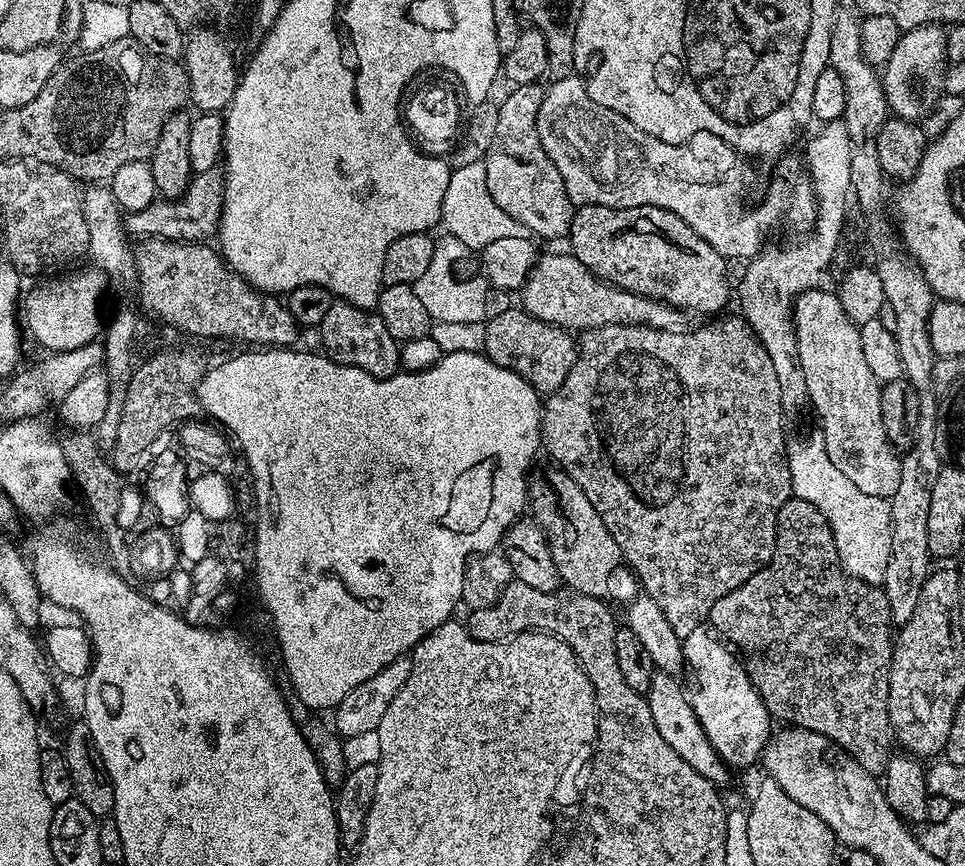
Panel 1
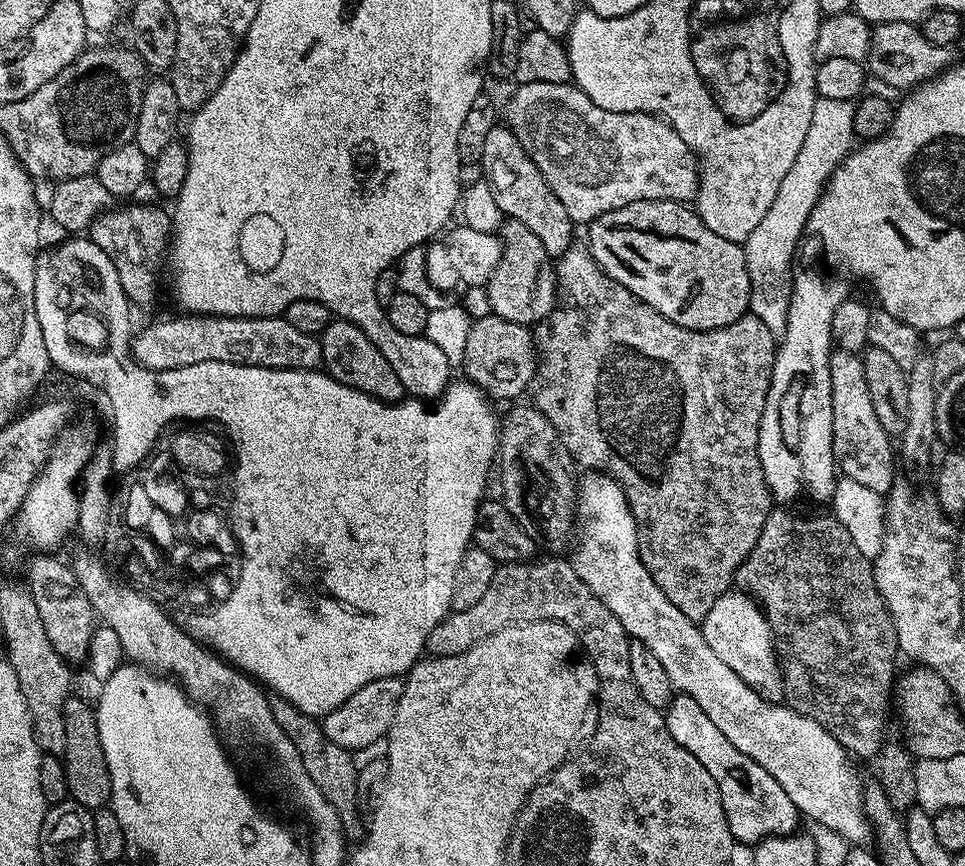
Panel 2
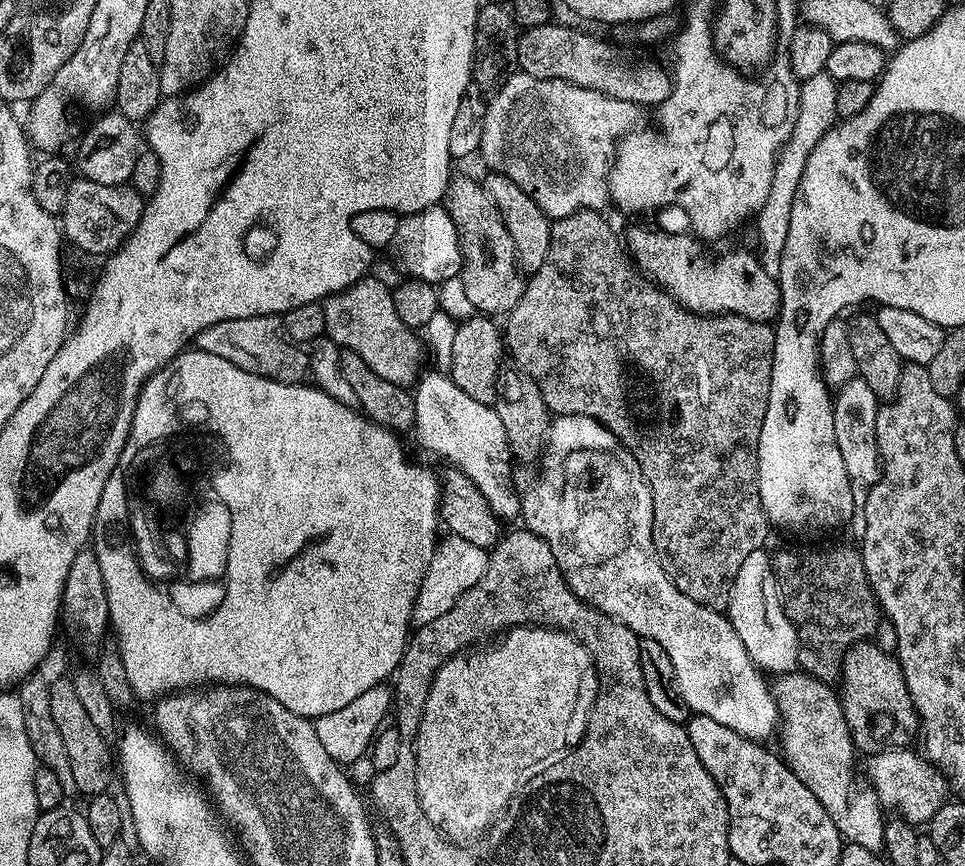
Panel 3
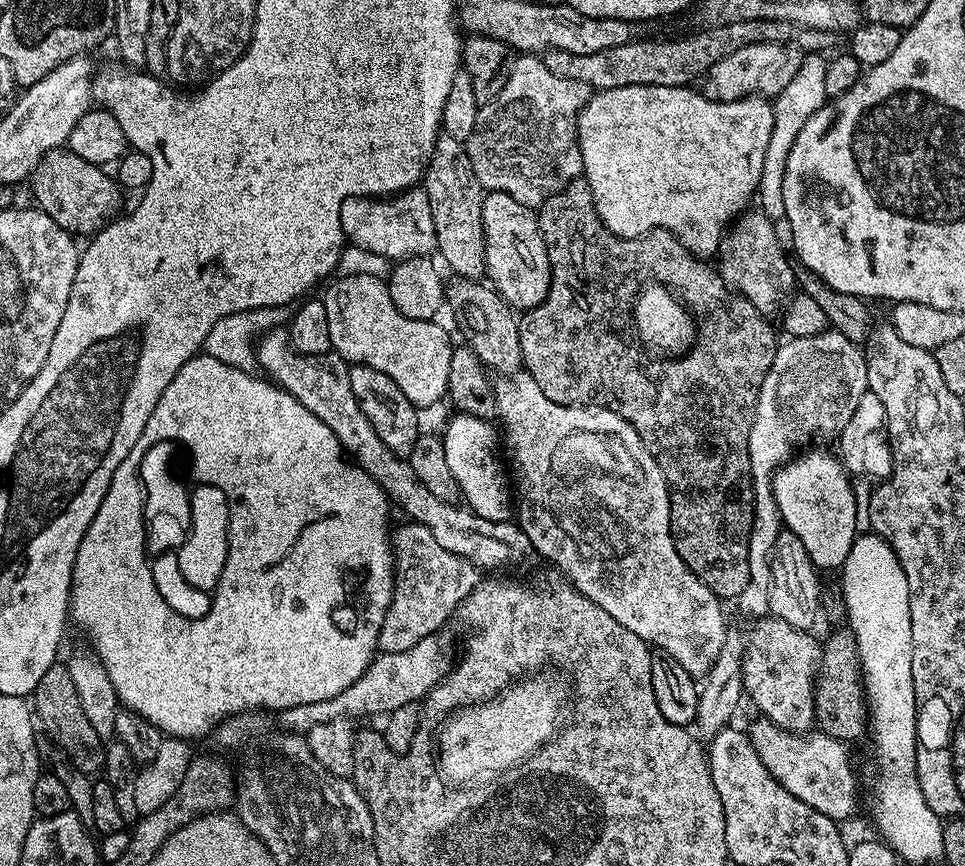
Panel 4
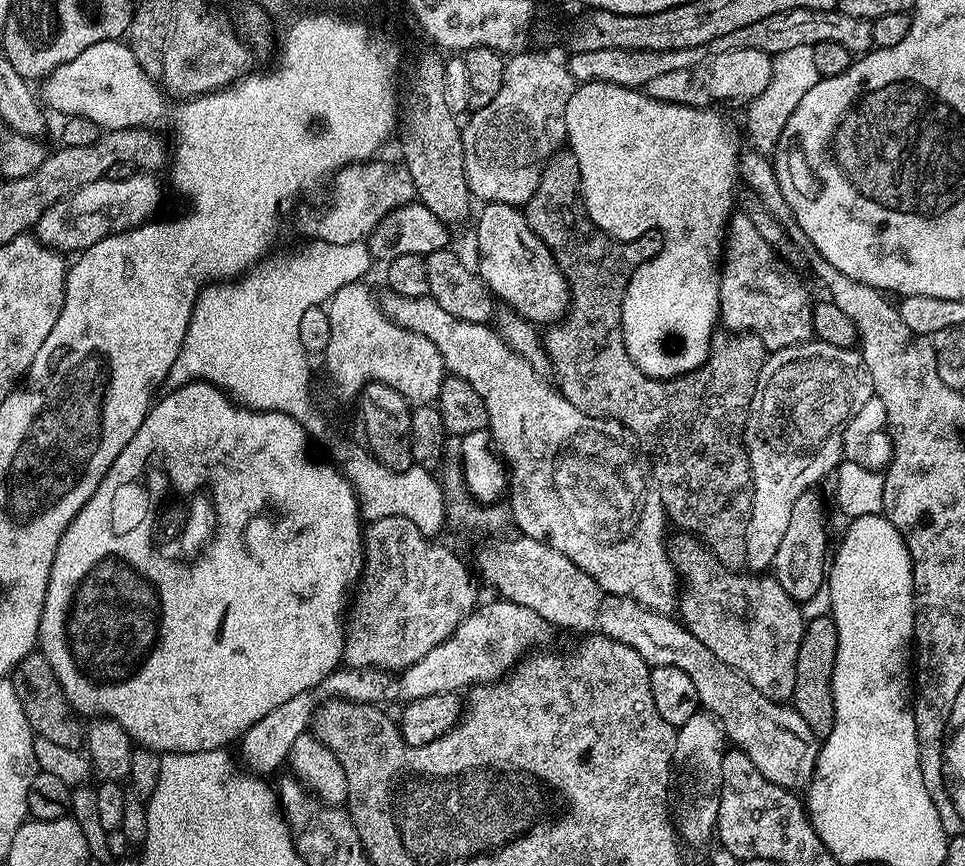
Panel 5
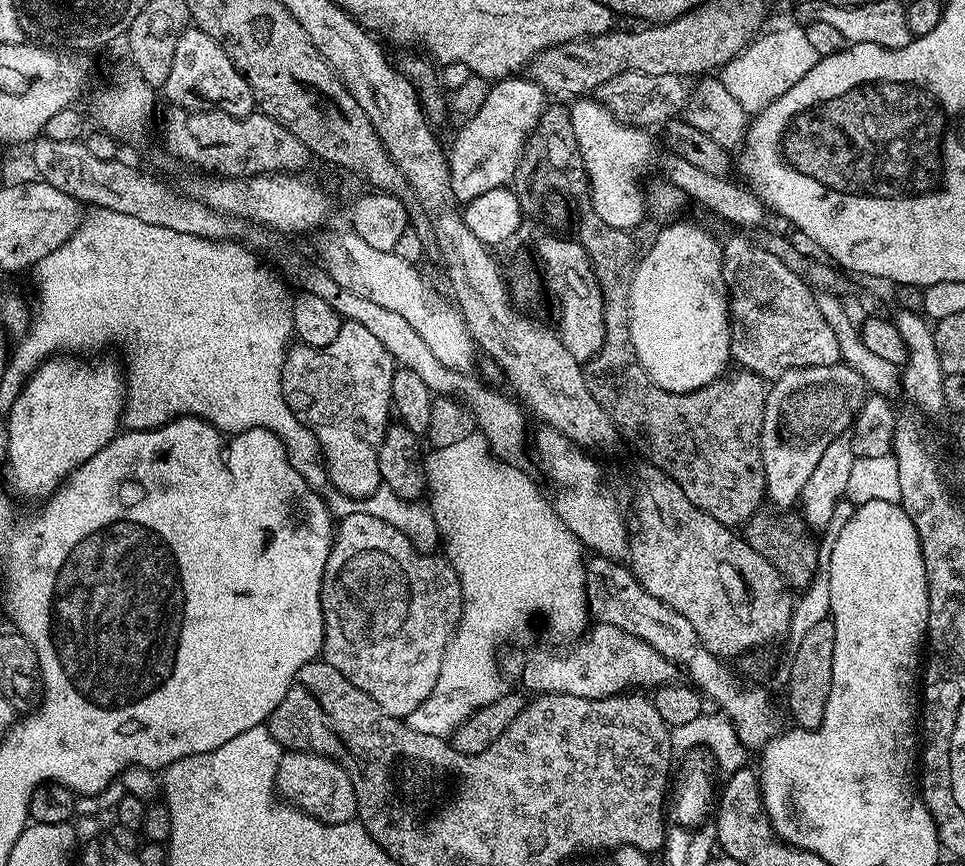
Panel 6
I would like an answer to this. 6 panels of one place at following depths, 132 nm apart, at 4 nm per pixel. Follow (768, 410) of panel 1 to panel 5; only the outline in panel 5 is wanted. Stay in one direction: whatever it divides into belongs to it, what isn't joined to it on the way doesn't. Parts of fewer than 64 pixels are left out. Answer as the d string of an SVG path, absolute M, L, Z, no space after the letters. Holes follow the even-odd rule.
M557 150L548 159L547 164L544 165L544 169L542 170L542 178L538 182L538 190L534 190L534 194L528 199L527 204L523 205L522 211L526 222L530 226L530 230L534 230L534 234L538 234L538 238L542 238L542 242L547 246L550 254L556 260L556 265L559 266L562 274L568 280L570 299L566 309L566 318L557 320L542 336L544 355L550 368L552 364L552 372L556 375L556 380L554 379L555 387L566 398L566 402L570 402L570 406L582 410L582 414L593 416L594 418L602 418L603 420L617 420L623 428L627 428L628 432L636 439L637 445L642 449L652 469L652 478L656 489L660 492L667 519L671 523L673 520L680 527L677 529L681 533L695 536L700 543L706 545L714 554L714 558L718 558L718 562L722 562L722 566L733 570L743 569L746 565L746 524L750 522L750 510L752 509L752 467L748 461L748 449L744 447L744 430L748 427L748 414L752 410L752 399L756 393L758 378L762 374L762 366L766 359L764 343L757 336L751 336L748 332L720 330L713 335L712 349L708 351L706 362L702 366L698 366L694 371L688 372L684 376L674 376L671 378L653 378L646 375L642 370L638 370L638 366L633 362L626 350L624 331L620 325L620 315L622 314L622 302L624 301L624 295L628 289L630 278L636 273L638 266L650 262L658 253L665 251L665 236L657 231L647 232L639 236L638 239L630 241L615 240L612 236L607 236L588 217L588 211L584 209L580 190L580 167L578 166L578 158L571 150Z

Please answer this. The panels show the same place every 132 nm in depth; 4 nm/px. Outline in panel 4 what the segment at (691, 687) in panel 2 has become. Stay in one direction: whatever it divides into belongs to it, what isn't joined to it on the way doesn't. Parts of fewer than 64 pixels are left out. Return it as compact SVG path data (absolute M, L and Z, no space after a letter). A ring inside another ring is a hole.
M527 370L517 372L514 379L497 379L494 387L496 414L499 423L504 423L505 436L503 432L502 444L503 447L504 444L508 447L509 457L507 456L507 459L510 461L510 472L514 477L514 492L518 497L518 523L534 552L545 556L550 563L557 564L565 572L563 575L566 577L567 583L571 584L573 588L577 588L586 598L590 598L590 602L602 606L602 610L606 610L606 614L610 614L610 618L622 622L622 626L626 626L626 630L634 630L634 634L638 634L638 638L645 640L653 649L670 654L670 658L674 658L674 662L678 662L678 666L682 666L682 670L686 670L694 678L707 676L709 670L714 666L718 650L722 650L726 631L724 612L720 609L722 600L691 572L686 566L686 562L682 562L682 558L674 546L670 530L668 483L664 481L662 470L658 470L658 462L654 462L654 458L646 450L642 438L638 438L634 426L630 426L630 422L626 422L618 414L605 408L550 402L550 398L546 398L546 394L542 394L538 382L534 382L534 378Z

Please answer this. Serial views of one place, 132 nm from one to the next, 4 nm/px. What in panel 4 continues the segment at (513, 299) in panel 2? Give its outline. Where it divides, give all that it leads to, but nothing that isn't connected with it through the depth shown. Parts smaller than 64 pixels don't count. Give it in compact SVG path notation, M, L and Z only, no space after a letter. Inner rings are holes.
M443 134L436 137L436 149L428 160L428 167L424 169L422 186L430 198L439 259L444 259L456 271L453 273L457 277L480 280L485 275L486 262L482 230L482 202L486 189L478 182L474 166L470 166L465 141L455 140Z

